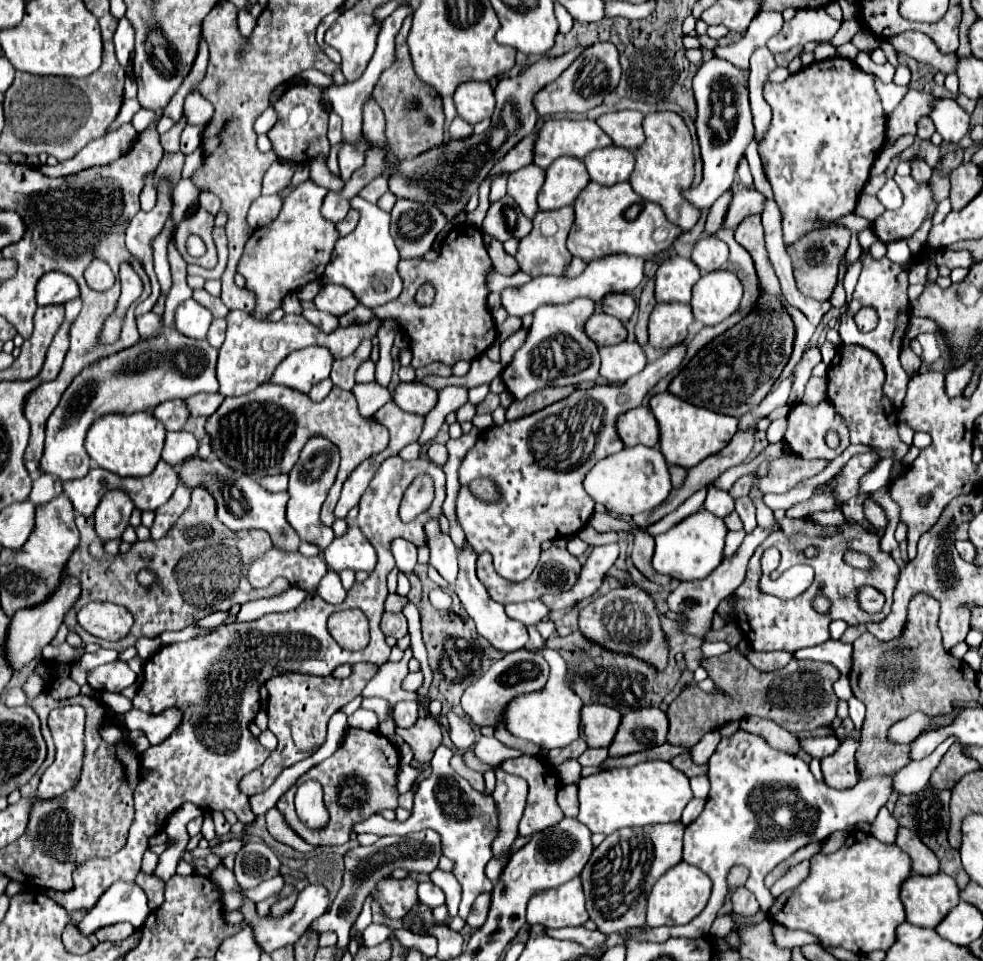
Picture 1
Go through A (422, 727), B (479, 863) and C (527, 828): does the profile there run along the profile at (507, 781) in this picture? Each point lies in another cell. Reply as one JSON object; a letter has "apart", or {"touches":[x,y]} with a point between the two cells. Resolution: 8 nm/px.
{"A":"apart","B":{"touches":[496,815]},"C":{"touches":[526,794]}}

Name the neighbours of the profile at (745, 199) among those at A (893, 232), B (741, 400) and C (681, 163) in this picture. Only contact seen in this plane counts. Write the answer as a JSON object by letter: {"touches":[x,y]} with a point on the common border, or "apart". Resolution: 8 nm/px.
{"A":"apart","B":{"touches":[745,218]},"C":"apart"}

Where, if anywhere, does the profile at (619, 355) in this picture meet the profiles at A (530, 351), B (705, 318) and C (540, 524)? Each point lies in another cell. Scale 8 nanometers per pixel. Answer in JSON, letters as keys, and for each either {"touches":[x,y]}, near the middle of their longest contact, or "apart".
{"A":{"touches":[599,360]},"B":"apart","C":{"touches":[628,379]}}

